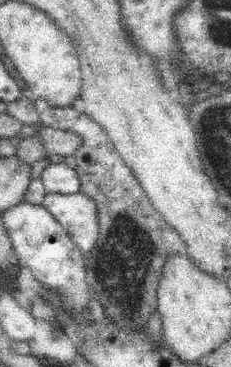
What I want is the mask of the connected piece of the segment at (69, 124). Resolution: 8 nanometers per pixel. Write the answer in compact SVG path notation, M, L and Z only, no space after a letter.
M33 99L44 126L73 130L85 138L74 155L81 191L93 197L99 212L99 240L90 256L84 257L84 261L90 258L85 274L92 299L104 306L122 327L144 325L157 307L158 278L164 260L175 251L186 252L186 239L154 208L102 126L73 106L52 106L44 99Z

